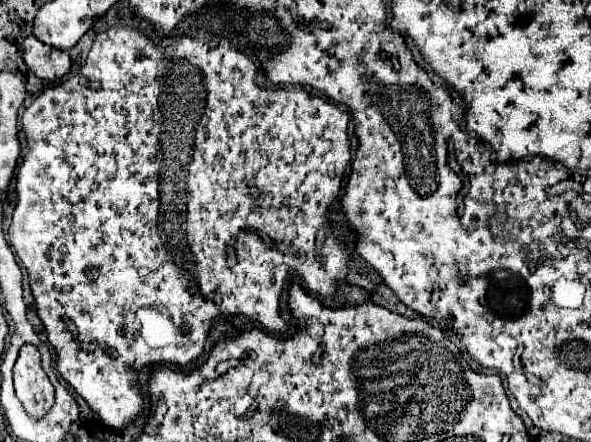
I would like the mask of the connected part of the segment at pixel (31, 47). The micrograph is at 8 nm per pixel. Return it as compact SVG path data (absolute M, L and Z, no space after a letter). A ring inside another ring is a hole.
M28 36L22 46L24 46L24 62L38 78L56 80L70 70L72 62L66 50L48 46L40 42L36 36Z

